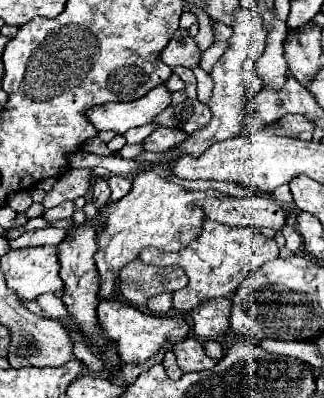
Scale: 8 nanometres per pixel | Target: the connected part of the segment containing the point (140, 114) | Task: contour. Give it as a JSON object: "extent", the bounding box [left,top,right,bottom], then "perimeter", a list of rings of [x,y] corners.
{"extent":[86,84,170,134],"perimeter":[[[164,84],[156,86],[140,100],[122,102],[122,104],[100,104],[88,108],[86,118],[94,124],[96,130],[112,130],[116,134],[126,134],[130,128],[144,126],[154,120],[170,104],[170,92]]]}

